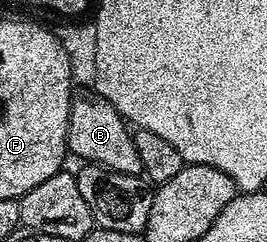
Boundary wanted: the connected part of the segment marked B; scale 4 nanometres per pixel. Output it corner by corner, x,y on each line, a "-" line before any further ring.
96,93
90,95
74,94
73,104
69,110
69,124
67,125
68,150
73,151
85,163
98,163
119,173
140,176
142,174
139,152
135,149
133,131
130,124
107,101

